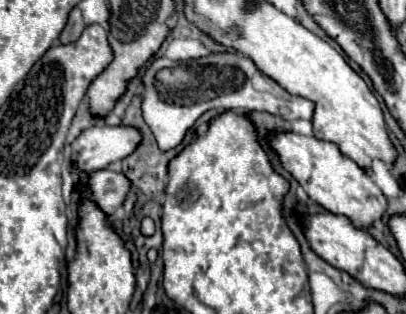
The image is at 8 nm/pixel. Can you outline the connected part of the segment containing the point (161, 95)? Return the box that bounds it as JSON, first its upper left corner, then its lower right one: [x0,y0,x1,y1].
[143,54,313,150]

